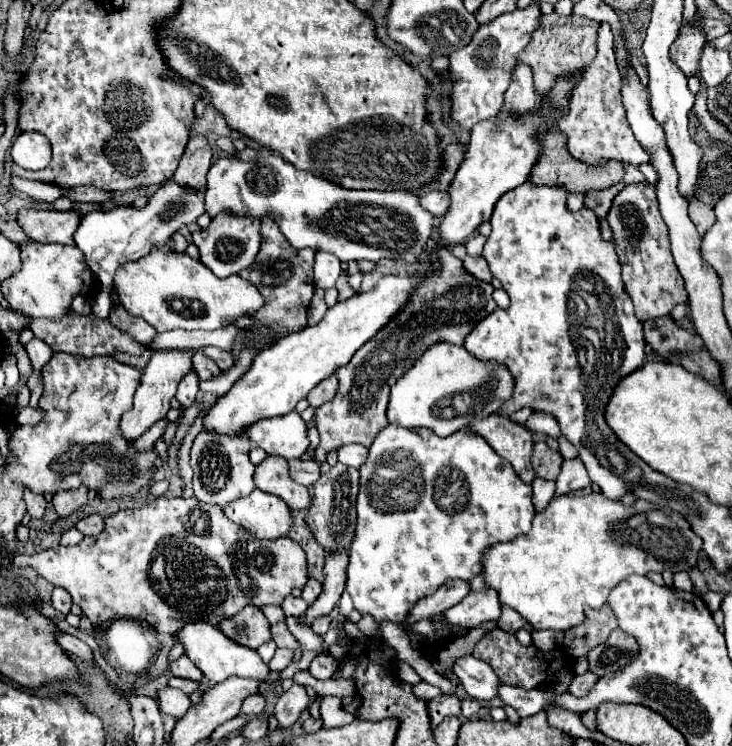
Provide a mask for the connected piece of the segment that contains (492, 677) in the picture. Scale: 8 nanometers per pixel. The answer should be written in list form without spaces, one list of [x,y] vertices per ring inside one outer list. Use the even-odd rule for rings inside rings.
[[[473,655],[459,657],[455,661],[455,665],[453,665],[453,673],[457,675],[461,685],[465,687],[465,691],[473,699],[491,701],[491,699],[497,697],[499,679],[497,679],[493,669],[485,661],[479,661]]]

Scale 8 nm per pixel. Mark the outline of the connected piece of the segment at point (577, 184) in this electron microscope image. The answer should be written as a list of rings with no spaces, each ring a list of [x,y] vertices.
[[[557,131],[543,133],[539,137],[539,143],[541,143],[541,157],[537,159],[537,165],[533,165],[533,169],[529,173],[529,183],[533,183],[533,185],[563,187],[567,193],[585,193],[591,189],[611,187],[623,179],[623,165],[617,161],[609,161],[607,165],[593,167],[593,165],[585,165],[585,163],[573,159],[569,155],[569,151],[565,149],[565,137],[561,137],[561,133],[557,133]]]

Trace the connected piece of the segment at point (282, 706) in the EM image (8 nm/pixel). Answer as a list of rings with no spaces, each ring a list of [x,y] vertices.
[[[295,683],[291,689],[287,689],[275,705],[275,717],[279,721],[279,729],[289,729],[299,719],[307,703],[309,703],[309,695],[303,685]]]

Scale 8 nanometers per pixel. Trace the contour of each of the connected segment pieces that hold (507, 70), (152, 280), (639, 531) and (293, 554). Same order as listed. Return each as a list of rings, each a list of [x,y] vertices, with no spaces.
[[[537,5],[505,13],[495,21],[481,25],[467,47],[449,55],[449,77],[453,81],[453,91],[449,93],[451,119],[455,119],[465,131],[471,131],[475,123],[491,119],[499,113],[511,73],[517,65],[517,55],[527,47],[531,33],[539,25],[539,17],[541,11]]]
[[[153,245],[151,253],[121,265],[115,273],[115,293],[135,317],[145,319],[155,331],[171,329],[219,329],[231,325],[237,317],[251,315],[263,305],[263,297],[253,285],[239,275],[227,279],[215,277],[201,261],[191,259],[187,253],[169,251]]]
[[[603,493],[563,495],[553,497],[541,513],[535,513],[529,533],[493,545],[493,549],[485,549],[483,579],[487,587],[497,591],[499,603],[515,609],[533,629],[567,631],[585,619],[587,607],[599,609],[607,601],[609,591],[627,575],[645,575],[649,571],[663,573],[665,569],[671,569],[673,573],[687,571],[695,567],[699,551],[701,539],[679,513],[665,513],[645,505],[641,507],[631,493],[621,501],[609,501]]]
[[[159,497],[155,499],[153,503],[141,507],[141,509],[125,509],[125,511],[119,511],[111,517],[105,519],[105,531],[97,537],[85,537],[79,545],[75,547],[55,547],[55,549],[49,549],[49,551],[41,551],[37,555],[26,555],[15,553],[13,555],[12,565],[15,567],[31,566],[33,569],[37,569],[51,585],[57,585],[57,587],[63,587],[71,593],[73,597],[73,603],[79,605],[85,613],[85,617],[93,623],[93,625],[103,625],[105,621],[109,619],[119,619],[119,617],[127,617],[127,619],[139,619],[139,621],[147,621],[157,633],[169,633],[169,635],[175,635],[185,623],[189,621],[197,621],[197,619],[205,619],[213,625],[217,625],[213,619],[221,619],[221,617],[233,617],[235,613],[239,613],[243,607],[247,605],[255,605],[255,607],[263,607],[263,605],[281,605],[281,601],[297,587],[297,589],[303,589],[305,587],[305,581],[309,581],[309,571],[307,571],[307,557],[305,557],[305,551],[301,549],[299,543],[295,543],[293,539],[289,537],[279,537],[277,541],[261,541],[257,537],[253,537],[251,533],[247,533],[245,529],[241,529],[239,525],[235,525],[233,521],[229,521],[225,517],[225,513],[221,509],[217,509],[217,505],[205,505],[201,501],[197,501],[195,497],[189,497],[189,499],[183,499],[183,497]]]

